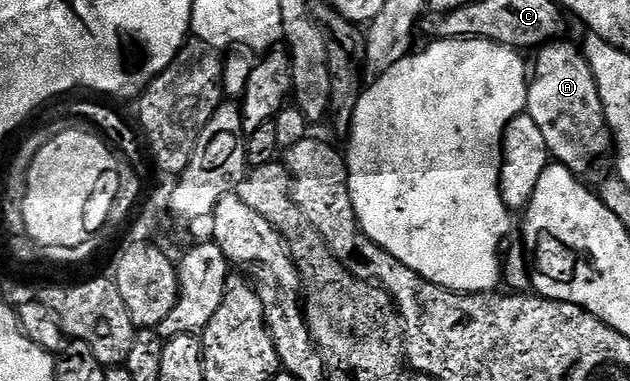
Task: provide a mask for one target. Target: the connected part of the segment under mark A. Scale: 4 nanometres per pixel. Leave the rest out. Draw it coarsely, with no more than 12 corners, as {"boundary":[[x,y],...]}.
{"boundary":[[570,40],[537,51],[525,113],[578,176],[612,146]]}

